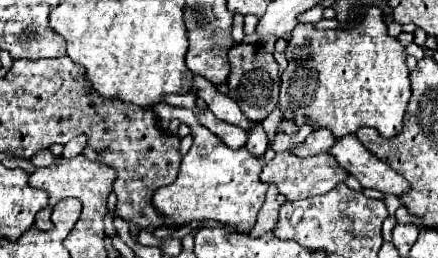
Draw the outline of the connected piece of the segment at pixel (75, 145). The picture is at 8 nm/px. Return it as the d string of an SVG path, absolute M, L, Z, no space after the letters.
M77 135L77 137L73 137L73 139L63 147L63 155L61 155L61 157L65 157L65 159L77 157L77 155L85 149L85 145L87 145L87 137L85 137L85 135Z

